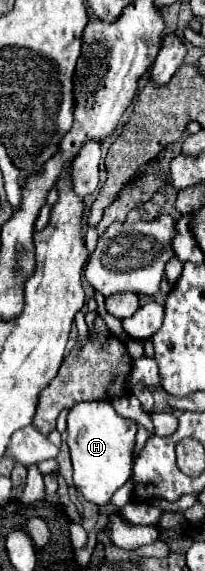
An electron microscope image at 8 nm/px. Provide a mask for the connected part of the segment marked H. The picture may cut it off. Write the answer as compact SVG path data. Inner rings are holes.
M107 400L79 402L71 408L67 416L67 444L73 460L73 482L85 500L103 506L131 478L135 434L135 422L119 416Z

